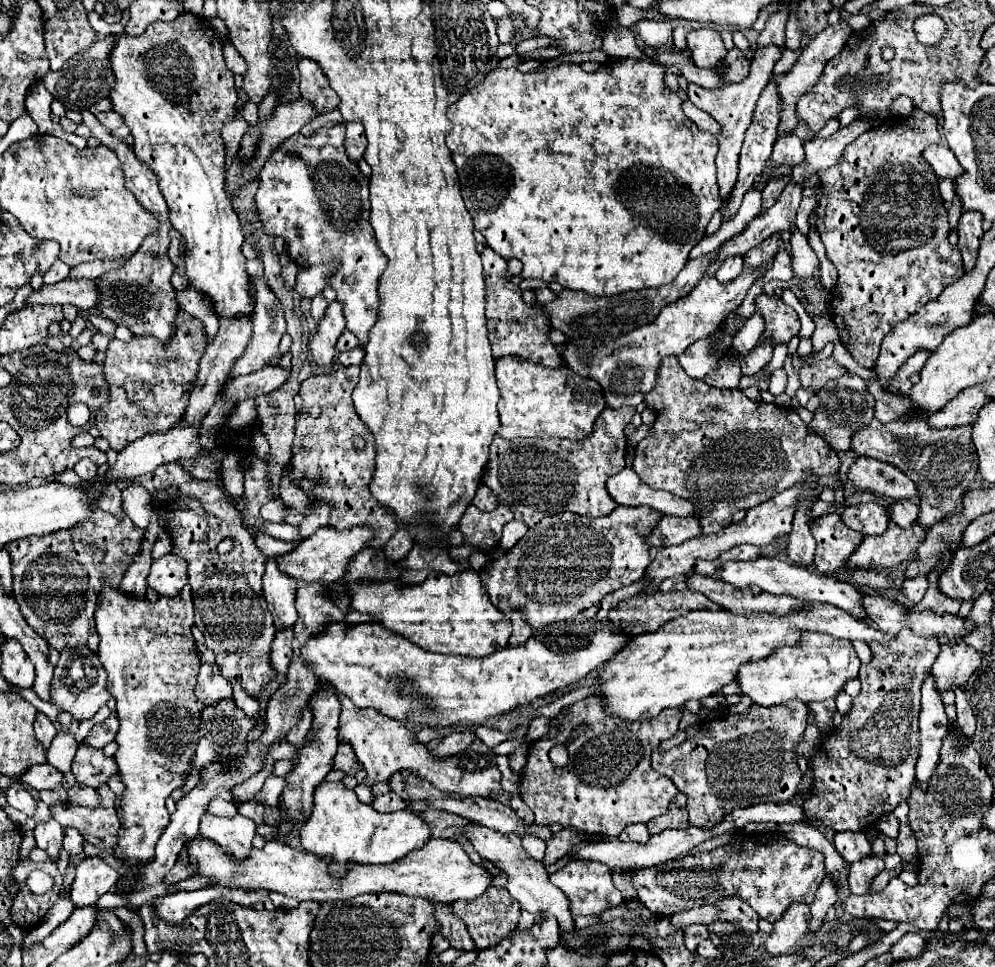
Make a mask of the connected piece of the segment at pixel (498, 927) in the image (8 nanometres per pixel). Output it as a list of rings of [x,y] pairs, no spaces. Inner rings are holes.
[[[489,886],[485,896],[477,898],[477,900],[455,900],[453,912],[467,924],[473,942],[477,944],[479,950],[483,950],[483,948],[489,948],[493,944],[499,944],[505,936],[509,936],[509,932],[515,930],[521,910],[519,910],[519,904],[507,892],[507,888]]]

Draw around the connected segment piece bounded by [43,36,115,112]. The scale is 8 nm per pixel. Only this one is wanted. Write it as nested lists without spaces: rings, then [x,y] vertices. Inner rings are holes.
[[[105,36],[103,40],[97,40],[91,48],[87,48],[85,52],[73,56],[71,60],[67,60],[61,70],[47,72],[43,76],[45,88],[53,94],[53,98],[63,102],[69,110],[77,110],[77,112],[93,106],[101,98],[107,98],[107,94],[109,94],[109,90],[115,82],[113,72],[109,68],[109,60],[107,60],[111,48],[113,48],[113,36]]]

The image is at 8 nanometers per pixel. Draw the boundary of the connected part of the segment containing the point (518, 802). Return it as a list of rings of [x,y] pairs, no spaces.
[[[519,794],[513,795],[510,799],[510,807],[516,812],[516,814],[523,818],[523,821],[530,826],[534,824],[534,814],[530,808],[521,800]]]

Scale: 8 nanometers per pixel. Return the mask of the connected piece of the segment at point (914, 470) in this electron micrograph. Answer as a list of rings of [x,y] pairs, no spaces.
[[[871,420],[867,428],[861,428],[857,436],[853,436],[851,452],[857,456],[871,456],[885,464],[893,464],[901,468],[919,488],[919,518],[917,522],[929,532],[937,520],[945,520],[949,512],[957,512],[961,508],[961,494],[969,490],[969,482],[977,474],[977,452],[971,442],[971,426],[961,428],[929,428],[925,420],[913,422],[889,422],[881,424],[879,420]]]

